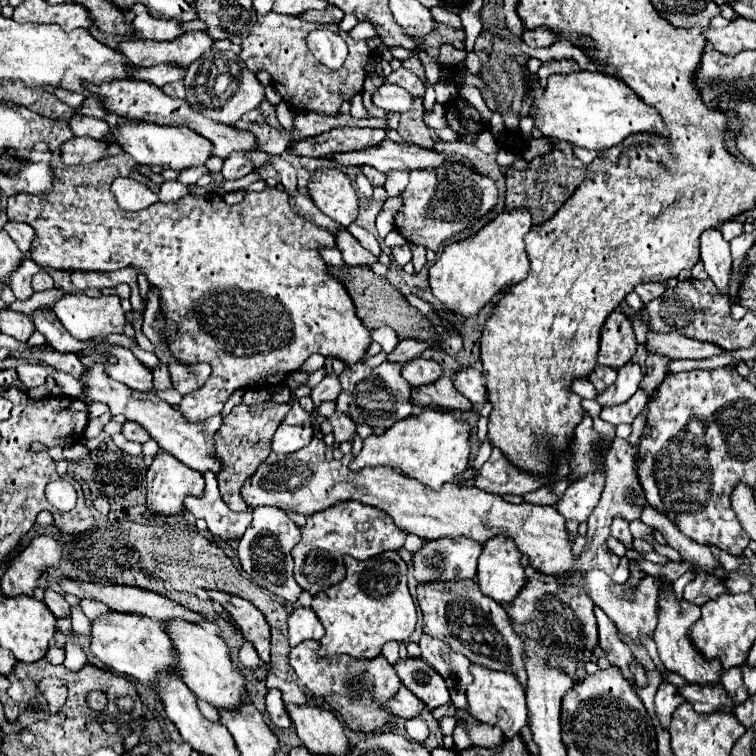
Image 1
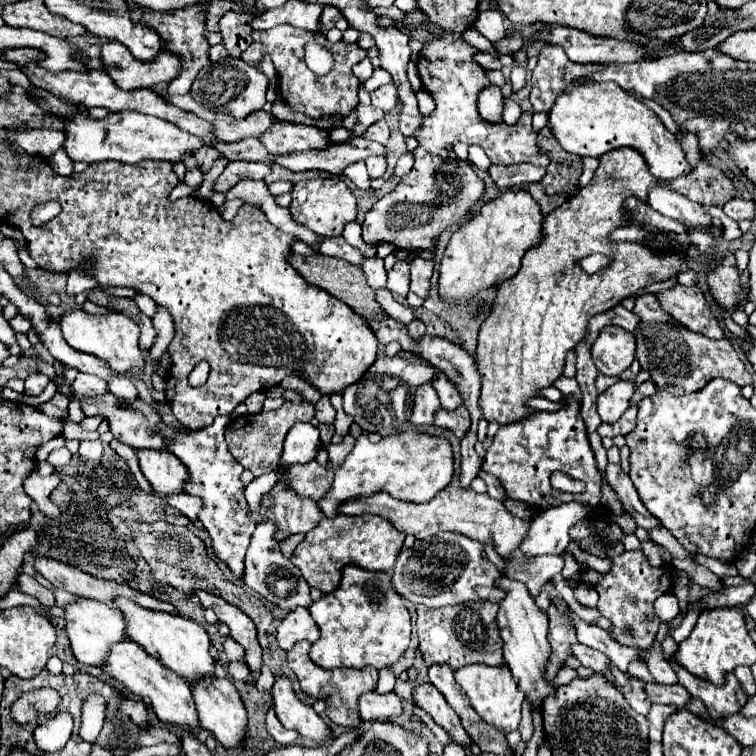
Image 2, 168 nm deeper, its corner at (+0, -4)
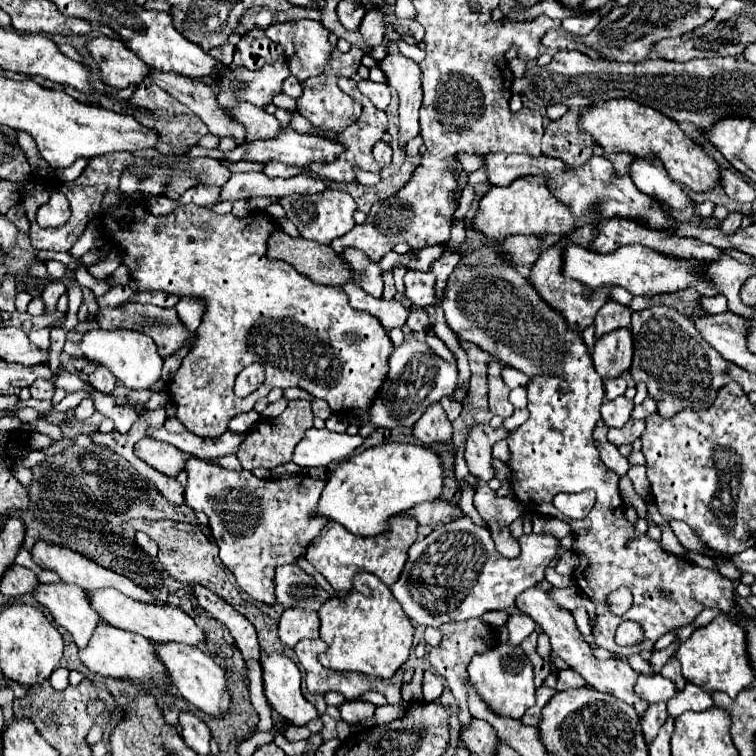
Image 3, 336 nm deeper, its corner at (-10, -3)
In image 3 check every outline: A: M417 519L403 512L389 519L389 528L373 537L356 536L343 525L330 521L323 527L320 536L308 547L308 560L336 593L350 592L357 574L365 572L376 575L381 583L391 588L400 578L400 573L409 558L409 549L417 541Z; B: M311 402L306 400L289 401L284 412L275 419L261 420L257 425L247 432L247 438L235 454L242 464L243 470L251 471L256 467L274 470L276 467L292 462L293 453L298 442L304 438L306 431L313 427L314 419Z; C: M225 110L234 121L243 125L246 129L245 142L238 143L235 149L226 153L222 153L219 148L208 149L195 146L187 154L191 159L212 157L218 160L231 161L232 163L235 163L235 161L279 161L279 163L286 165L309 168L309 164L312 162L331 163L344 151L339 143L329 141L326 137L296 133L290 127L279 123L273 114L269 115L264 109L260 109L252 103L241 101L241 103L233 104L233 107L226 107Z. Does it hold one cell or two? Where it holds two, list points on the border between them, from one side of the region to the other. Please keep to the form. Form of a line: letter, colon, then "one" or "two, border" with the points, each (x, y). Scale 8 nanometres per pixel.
A: one
B: one
C: two, border (283, 126), (269, 138), (259, 138), (245, 142)

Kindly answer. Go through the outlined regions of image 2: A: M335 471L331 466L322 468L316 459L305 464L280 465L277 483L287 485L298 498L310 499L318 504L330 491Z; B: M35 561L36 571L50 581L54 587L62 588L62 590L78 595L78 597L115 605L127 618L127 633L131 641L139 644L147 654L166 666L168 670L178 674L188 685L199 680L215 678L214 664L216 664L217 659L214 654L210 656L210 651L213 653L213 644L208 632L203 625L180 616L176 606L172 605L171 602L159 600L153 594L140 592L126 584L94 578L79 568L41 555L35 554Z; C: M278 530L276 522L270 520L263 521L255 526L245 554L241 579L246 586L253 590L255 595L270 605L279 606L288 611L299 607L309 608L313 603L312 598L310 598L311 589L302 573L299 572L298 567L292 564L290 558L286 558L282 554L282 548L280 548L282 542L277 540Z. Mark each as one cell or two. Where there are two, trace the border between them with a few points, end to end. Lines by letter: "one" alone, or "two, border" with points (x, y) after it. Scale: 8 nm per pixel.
A: one
B: two, border (113, 604), (112, 602), (117, 597), (122, 597), (130, 599), (144, 608), (178, 615)
C: one

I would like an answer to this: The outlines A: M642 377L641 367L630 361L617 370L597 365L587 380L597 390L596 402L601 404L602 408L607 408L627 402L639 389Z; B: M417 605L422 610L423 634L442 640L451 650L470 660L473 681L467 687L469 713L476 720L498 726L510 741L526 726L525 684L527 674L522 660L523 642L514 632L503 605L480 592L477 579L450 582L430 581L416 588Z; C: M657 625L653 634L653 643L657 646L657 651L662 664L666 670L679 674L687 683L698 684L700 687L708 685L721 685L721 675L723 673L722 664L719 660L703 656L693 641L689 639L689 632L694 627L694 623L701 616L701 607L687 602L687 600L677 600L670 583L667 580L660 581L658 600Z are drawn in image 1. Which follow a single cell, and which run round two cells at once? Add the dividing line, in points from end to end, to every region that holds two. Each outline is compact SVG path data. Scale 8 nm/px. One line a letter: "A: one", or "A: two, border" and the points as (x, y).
A: two, border (617, 370), (615, 379), (608, 388), (597, 393)
B: two, border (471, 664), (477, 663), (492, 669), (507, 671), (512, 673), (524, 685)
C: one

